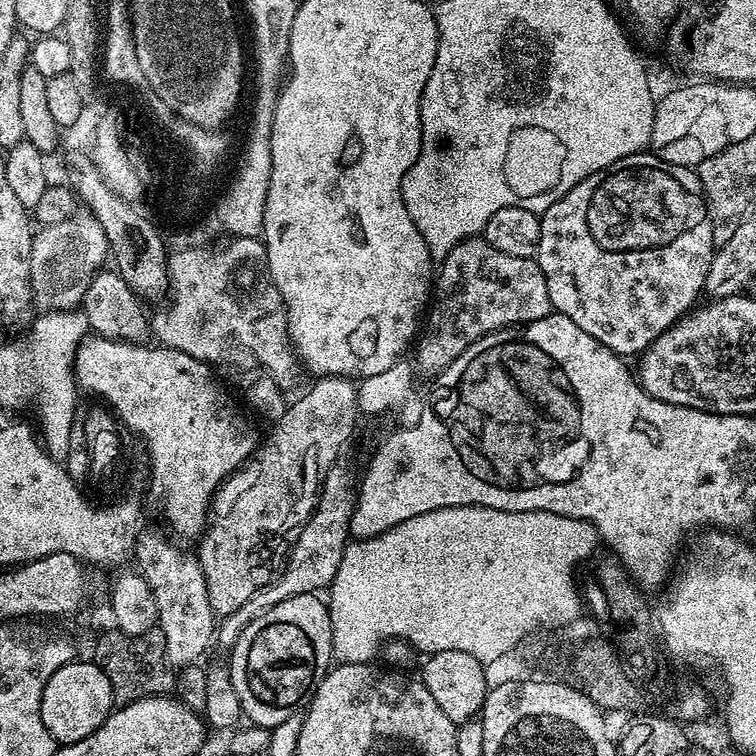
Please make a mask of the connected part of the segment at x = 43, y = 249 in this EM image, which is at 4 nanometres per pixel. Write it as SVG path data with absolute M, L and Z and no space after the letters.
M77 210L66 221L41 227L32 237L30 258L35 303L44 310L79 309L90 282L105 267L104 259L107 261L109 256L108 239L91 211Z

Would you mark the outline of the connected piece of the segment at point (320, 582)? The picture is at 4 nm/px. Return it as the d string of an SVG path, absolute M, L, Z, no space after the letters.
M337 462L324 473L316 508L306 522L302 534L298 534L296 545L284 564L280 578L267 584L262 590L258 590L254 598L246 602L246 606L238 606L234 614L223 617L219 621L220 629L214 632L214 640L216 636L217 642L224 647L224 650L232 649L249 622L261 616L266 610L278 606L278 602L286 602L286 598L294 598L298 594L316 594L331 585L334 574L338 574L344 549L350 543L352 511L356 509L357 489L354 487L354 476L352 480L351 474L342 465L343 463Z

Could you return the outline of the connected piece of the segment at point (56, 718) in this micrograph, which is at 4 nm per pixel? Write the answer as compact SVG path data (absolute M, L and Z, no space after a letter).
M95 662L80 663L62 666L62 670L46 682L46 690L42 690L42 722L60 746L82 742L82 738L93 736L114 711L110 678L102 674Z

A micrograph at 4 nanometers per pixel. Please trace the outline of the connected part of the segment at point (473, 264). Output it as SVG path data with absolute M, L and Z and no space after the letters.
M473 238L471 240L463 240L450 250L450 254L446 254L444 260L439 261L438 271L434 276L434 287L430 293L430 307L426 312L426 319L422 324L422 331L419 333L418 339L414 344L414 352L416 348L416 368L424 376L435 378L444 372L450 366L450 362L454 362L462 354L462 350L466 350L474 342L478 342L478 338L482 338L491 332L500 332L504 328L515 328L534 322L538 318L546 318L551 316L554 309L550 302L550 290L546 290L546 274L542 274L542 270L536 264L535 259L531 256L526 258L514 258L514 254L502 254L502 250L494 250L494 246L490 246L490 242L486 242L482 238Z

